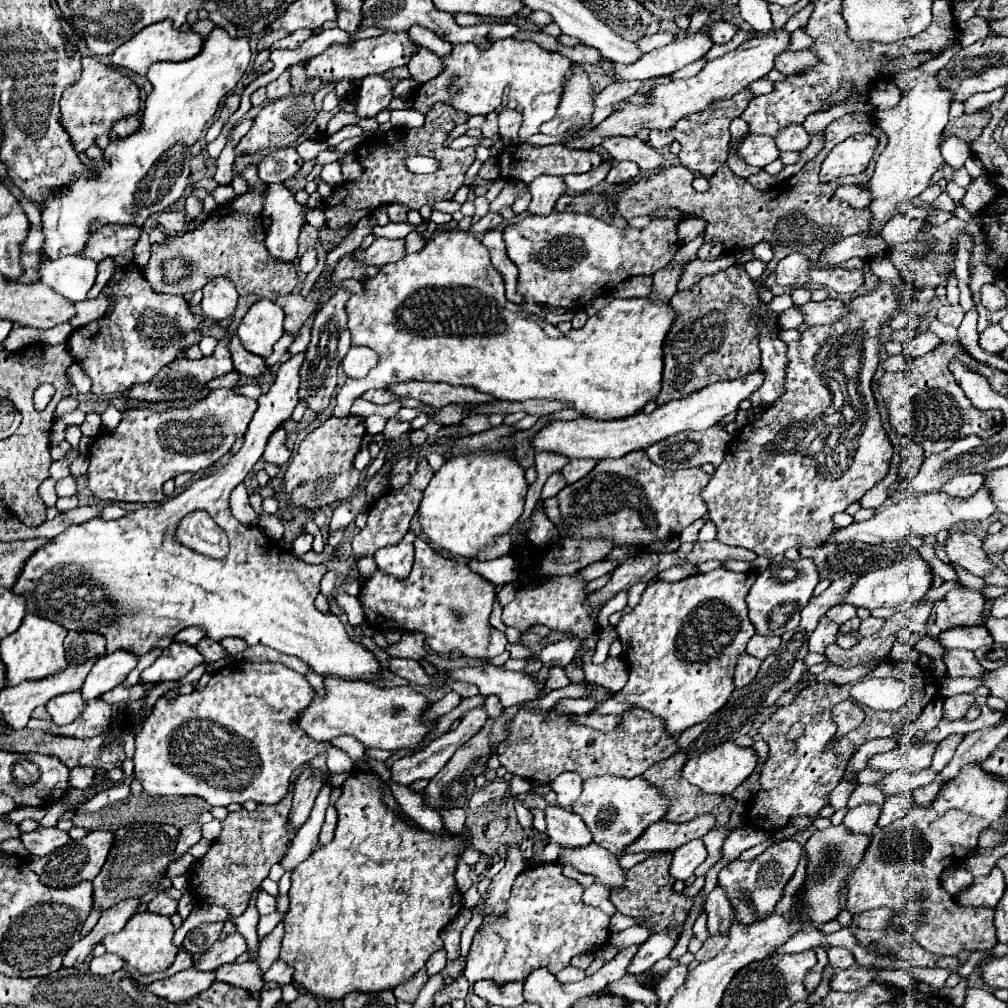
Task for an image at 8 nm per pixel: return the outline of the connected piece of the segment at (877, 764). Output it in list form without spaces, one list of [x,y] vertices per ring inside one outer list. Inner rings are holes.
[[[916,742],[908,746],[896,746],[890,752],[874,756],[868,766],[884,772],[928,768],[932,764],[932,754],[936,748],[938,748],[938,742]]]

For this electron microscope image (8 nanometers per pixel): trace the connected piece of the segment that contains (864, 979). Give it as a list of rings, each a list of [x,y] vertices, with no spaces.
[[[846,968],[836,972],[830,978],[830,990],[838,990],[838,992],[854,992],[860,990],[864,986],[868,986],[872,982],[876,972],[868,972],[864,968]]]

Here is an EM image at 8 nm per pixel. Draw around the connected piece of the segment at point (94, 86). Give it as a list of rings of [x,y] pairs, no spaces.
[[[94,56],[82,58],[82,76],[62,92],[60,112],[64,116],[64,130],[70,134],[76,152],[84,152],[94,144],[94,138],[108,134],[112,124],[124,116],[136,114],[140,108],[140,88],[134,80],[108,64],[102,64]]]

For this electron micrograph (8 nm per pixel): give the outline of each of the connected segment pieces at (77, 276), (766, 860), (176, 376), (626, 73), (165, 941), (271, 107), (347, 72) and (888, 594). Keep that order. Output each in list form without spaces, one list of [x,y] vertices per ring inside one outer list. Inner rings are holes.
[[[62,256],[60,260],[46,260],[40,268],[40,280],[44,284],[52,286],[56,292],[60,292],[62,296],[66,296],[72,302],[86,298],[86,294],[90,292],[90,288],[96,282],[96,274],[98,274],[98,262],[84,258],[84,256]]]
[[[788,838],[788,840],[780,840],[780,842],[772,844],[768,850],[764,850],[760,856],[756,856],[750,862],[732,860],[730,864],[726,864],[720,870],[718,884],[726,890],[728,900],[732,902],[732,906],[734,906],[734,910],[738,914],[738,922],[740,924],[752,924],[756,918],[766,918],[768,914],[774,912],[774,906],[782,898],[788,880],[794,876],[794,870],[798,866],[800,856],[802,856],[802,846],[796,840]],[[738,890],[746,890],[746,894],[750,896],[752,906],[754,906],[752,910],[742,902]]]
[[[218,342],[216,352],[208,358],[202,360],[188,360],[186,356],[176,358],[172,364],[164,366],[150,382],[144,384],[134,384],[132,388],[128,388],[126,396],[130,400],[138,400],[138,402],[172,402],[172,400],[182,400],[182,398],[194,398],[202,388],[206,388],[206,384],[218,376],[224,376],[228,372],[232,372],[232,358],[228,352],[228,344]]]
[[[694,34],[676,44],[668,44],[664,48],[648,52],[636,64],[630,64],[630,66],[616,64],[616,68],[620,68],[622,82],[666,76],[666,74],[672,74],[672,72],[684,68],[686,64],[690,64],[694,60],[700,60],[712,46],[714,46],[714,42],[708,36]]]
[[[138,912],[128,920],[128,924],[118,932],[118,934],[108,934],[104,936],[102,944],[106,946],[108,952],[118,954],[120,958],[126,960],[128,966],[138,968],[142,974],[152,974],[152,972],[162,972],[174,964],[174,958],[178,954],[178,946],[174,946],[174,926],[168,916],[154,914],[154,912]]]
[[[304,92],[304,94],[288,94],[280,100],[268,102],[258,116],[254,118],[254,124],[250,128],[250,132],[240,140],[240,144],[236,146],[236,154],[244,152],[258,152],[258,150],[278,150],[278,148],[286,148],[292,146],[304,132],[306,128],[312,124],[312,120],[316,118],[316,106],[312,102],[312,94]]]
[[[386,32],[384,36],[370,38],[370,40],[356,40],[352,46],[336,44],[330,46],[320,56],[314,56],[306,64],[306,72],[310,78],[320,78],[322,84],[334,84],[342,78],[346,80],[362,80],[368,74],[384,74],[392,68],[406,66],[410,58],[418,52],[418,44],[414,44],[408,32]]]
[[[912,550],[910,554],[906,554],[902,560],[894,562],[892,566],[878,568],[870,574],[862,576],[850,588],[844,602],[852,604],[852,606],[864,606],[864,608],[870,608],[870,610],[878,608],[878,606],[894,608],[894,606],[900,606],[904,602],[918,602],[932,588],[932,578],[934,578],[934,572],[932,572],[930,564],[924,558],[920,558],[920,554],[916,550]]]

